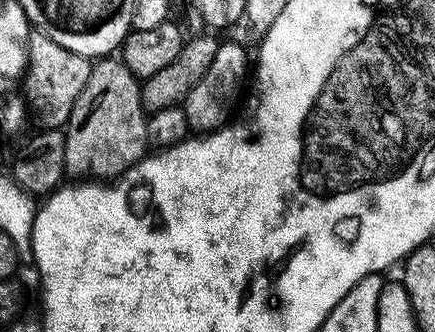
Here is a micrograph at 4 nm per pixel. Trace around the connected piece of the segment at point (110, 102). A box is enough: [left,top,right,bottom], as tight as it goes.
[65,64,149,180]

